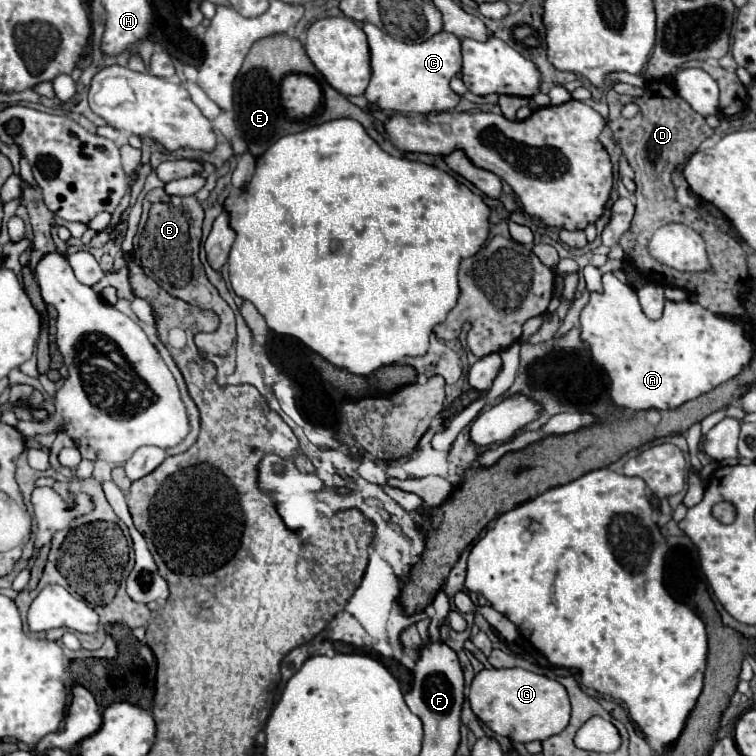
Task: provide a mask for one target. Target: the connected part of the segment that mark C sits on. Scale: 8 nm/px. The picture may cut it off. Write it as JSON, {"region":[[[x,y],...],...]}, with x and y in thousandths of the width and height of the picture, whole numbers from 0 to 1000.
{"region":[[[483,30],[480,41],[488,54],[491,107],[483,128],[512,147],[570,149],[594,147],[607,136],[607,126],[597,120],[594,107],[610,94],[610,52],[599,44],[578,44],[560,57],[522,54],[501,36]]]}

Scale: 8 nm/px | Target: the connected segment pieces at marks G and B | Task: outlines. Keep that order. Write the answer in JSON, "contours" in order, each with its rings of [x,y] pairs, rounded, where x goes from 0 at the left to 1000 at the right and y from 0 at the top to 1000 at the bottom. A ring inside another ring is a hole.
{"contours":[[[[639,885],[620,909],[620,930],[626,943],[647,959],[657,972],[668,972],[681,983],[721,980],[750,962],[755,933],[742,903],[694,885]]],[[[200,250],[189,263],[189,292],[192,290],[194,295],[184,319],[187,353],[210,377],[216,377],[221,388],[242,396],[250,403],[263,403],[266,409],[279,409],[290,417],[292,425],[290,435],[284,440],[258,443],[258,456],[266,470],[300,470],[311,451],[311,419],[306,406],[290,393],[287,382],[274,372],[269,353],[263,348],[263,316],[266,316],[266,295],[269,295],[269,276],[263,266],[255,258],[226,261],[216,255],[216,250]],[[205,266],[218,266],[218,269],[205,269]]]]}

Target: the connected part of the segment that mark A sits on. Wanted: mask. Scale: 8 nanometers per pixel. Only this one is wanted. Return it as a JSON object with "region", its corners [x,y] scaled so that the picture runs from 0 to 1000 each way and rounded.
{"region":[[[798,361],[798,388],[782,388],[779,401],[769,414],[769,446],[776,451],[784,478],[806,493],[808,528],[837,544],[893,541],[980,493],[996,467],[988,438],[991,430],[983,425],[943,417],[919,398],[882,398],[877,417],[869,425],[861,425],[848,411],[840,385],[829,374],[821,374],[811,361]]]}

